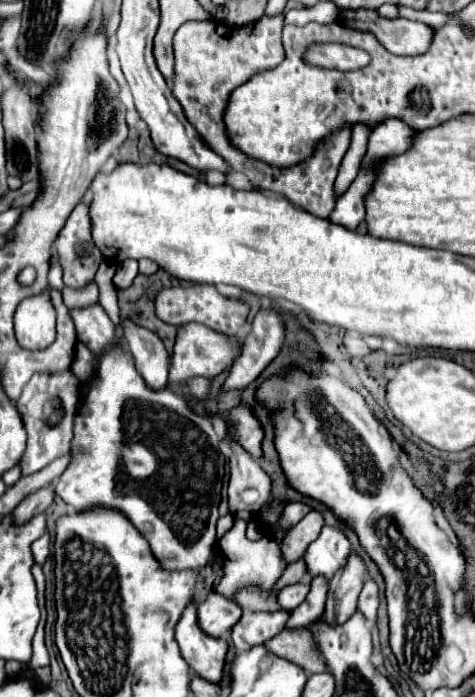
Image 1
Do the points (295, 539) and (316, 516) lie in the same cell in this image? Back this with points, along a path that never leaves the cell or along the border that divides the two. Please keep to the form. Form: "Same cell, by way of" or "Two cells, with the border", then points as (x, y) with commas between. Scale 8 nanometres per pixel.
Same cell, by way of (301, 525)

